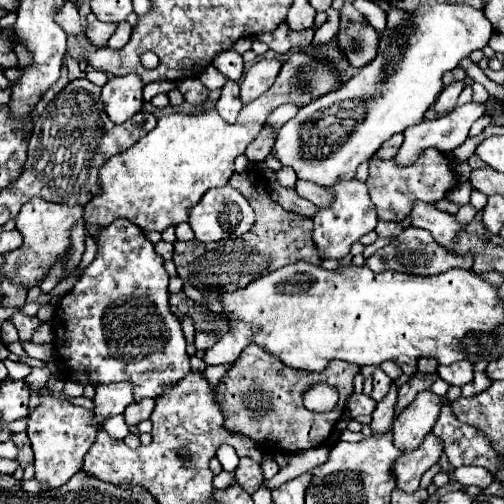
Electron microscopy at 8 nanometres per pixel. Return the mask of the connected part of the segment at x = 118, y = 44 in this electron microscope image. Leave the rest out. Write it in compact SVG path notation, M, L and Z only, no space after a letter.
M127 21L118 23L114 37L108 39L108 47L112 47L112 49L122 49L122 47L126 45L126 41L130 40L132 30L133 27Z

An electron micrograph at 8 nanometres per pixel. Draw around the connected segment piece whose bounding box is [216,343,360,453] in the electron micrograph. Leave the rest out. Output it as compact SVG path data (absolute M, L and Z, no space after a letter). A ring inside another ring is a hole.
M252 343L220 379L216 387L216 403L224 413L224 427L230 433L250 437L256 445L264 445L264 451L268 453L296 453L320 447L330 437L336 421L346 411L346 401L352 395L352 379L358 371L360 367L348 361L332 361L320 373L298 371L286 367L274 355ZM316 383L328 383L340 393L338 405L328 413L314 413L302 405L306 387Z

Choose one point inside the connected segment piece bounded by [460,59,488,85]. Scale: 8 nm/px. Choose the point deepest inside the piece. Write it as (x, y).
(473, 71)

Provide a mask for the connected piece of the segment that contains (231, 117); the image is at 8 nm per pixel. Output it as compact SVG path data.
M228 81L222 87L222 97L216 103L216 111L220 113L220 117L224 117L226 123L236 123L236 117L242 109L242 101L238 97L238 83L236 81Z

